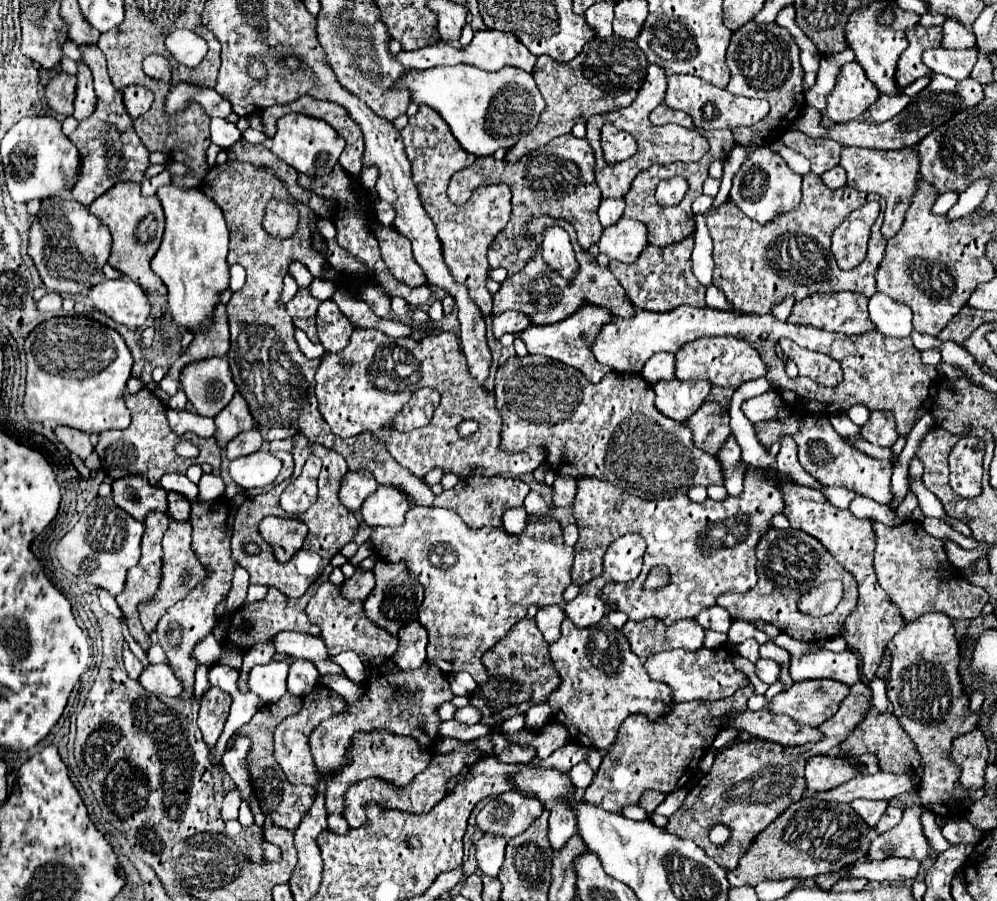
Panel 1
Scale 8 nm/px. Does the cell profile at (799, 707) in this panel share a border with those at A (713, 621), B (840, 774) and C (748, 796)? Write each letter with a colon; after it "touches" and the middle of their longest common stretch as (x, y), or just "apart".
A: apart
B: apart
C: touches (838, 707)

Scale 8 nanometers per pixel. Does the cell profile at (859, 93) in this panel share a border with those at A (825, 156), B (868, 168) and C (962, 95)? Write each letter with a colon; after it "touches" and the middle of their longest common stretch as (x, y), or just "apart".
A: apart
B: apart
C: touches (848, 121)

